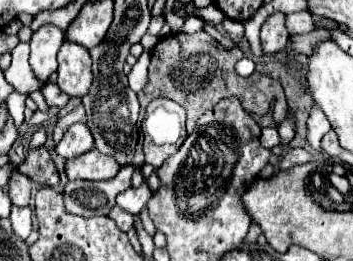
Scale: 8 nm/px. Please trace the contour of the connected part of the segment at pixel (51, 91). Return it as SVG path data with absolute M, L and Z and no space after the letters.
M47 82L45 86L43 86L43 96L45 96L45 100L47 100L47 106L57 106L57 108L63 108L67 102L69 102L69 98L67 98L67 94L63 94L53 82Z

